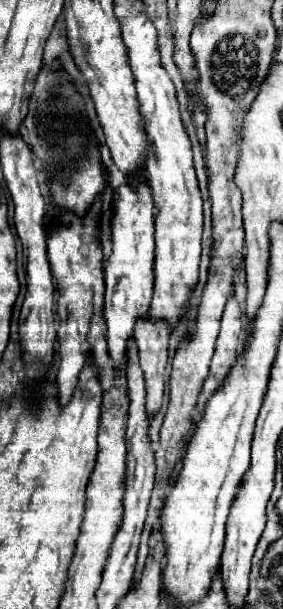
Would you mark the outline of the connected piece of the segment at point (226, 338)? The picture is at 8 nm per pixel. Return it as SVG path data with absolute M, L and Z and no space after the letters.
M231 295L225 305L223 317L221 317L221 331L219 331L219 337L215 343L215 355L209 365L209 375L203 383L203 389L201 389L201 395L197 401L197 409L201 415L205 413L207 401L219 391L219 387L227 379L227 375L237 359L237 353L241 351L243 329L245 329L243 309L241 309L239 301L235 299L235 295Z

